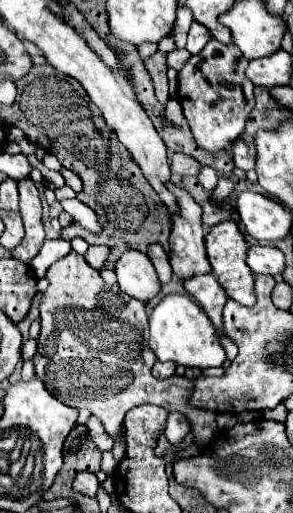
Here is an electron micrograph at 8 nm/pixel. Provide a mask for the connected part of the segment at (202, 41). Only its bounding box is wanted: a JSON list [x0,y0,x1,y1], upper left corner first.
[186,22,212,54]

